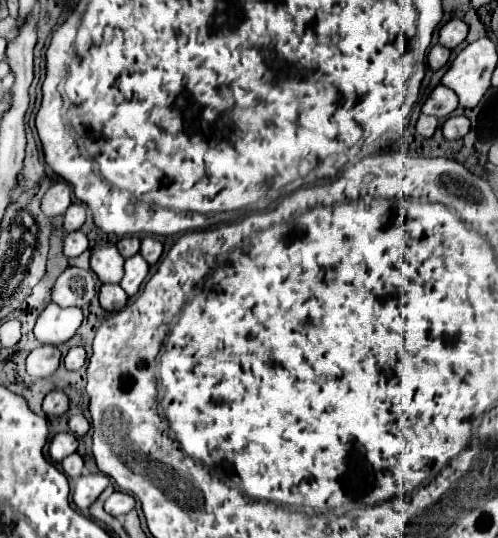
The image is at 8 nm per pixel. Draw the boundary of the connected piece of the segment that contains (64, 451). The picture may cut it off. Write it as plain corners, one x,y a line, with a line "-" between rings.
60,432
60,434
56,434
52,438
50,448
48,448
48,454
50,454
50,458
54,462
62,462
68,454
76,452
76,448
78,448
76,436
72,432

